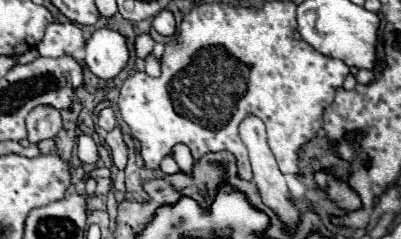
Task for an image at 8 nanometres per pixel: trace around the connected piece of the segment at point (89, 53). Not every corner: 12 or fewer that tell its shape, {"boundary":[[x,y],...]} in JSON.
{"boundary":[[94,29],[86,67],[112,79],[128,63],[126,39]]}

